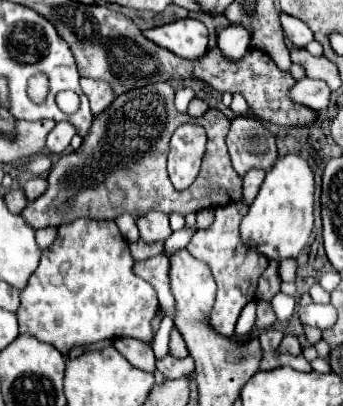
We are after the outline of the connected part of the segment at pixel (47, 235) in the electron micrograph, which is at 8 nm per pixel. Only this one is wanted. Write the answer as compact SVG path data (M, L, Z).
M47 227L47 229L39 229L37 231L37 243L41 249L47 249L53 241L55 241L55 235L57 235L57 227Z

